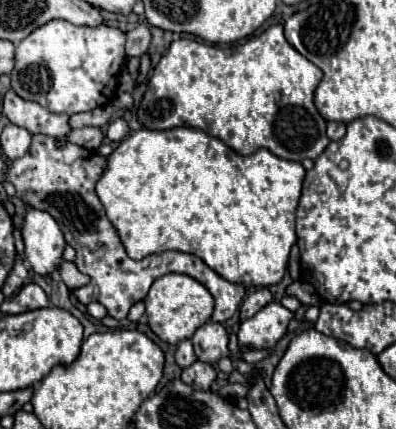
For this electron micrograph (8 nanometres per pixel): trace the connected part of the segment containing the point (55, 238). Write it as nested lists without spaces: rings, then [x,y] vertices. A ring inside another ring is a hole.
[[[31,208],[21,228],[25,258],[39,276],[49,276],[59,268],[65,250],[65,238],[51,214]]]

